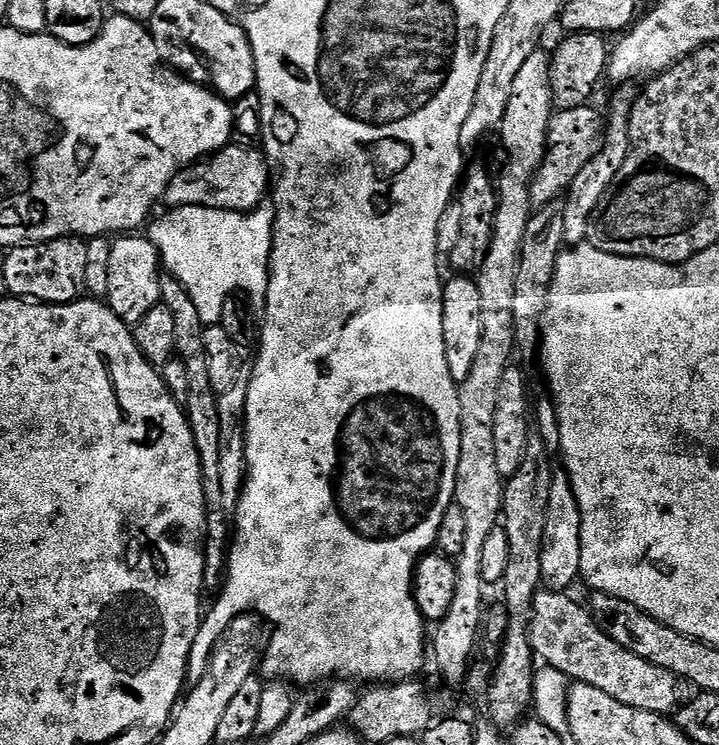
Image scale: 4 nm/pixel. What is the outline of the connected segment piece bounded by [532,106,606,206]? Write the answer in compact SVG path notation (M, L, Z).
M592 106L583 108L566 108L553 115L548 127L548 147L544 149L544 161L532 179L532 203L536 206L555 204L571 188L574 178L578 178L582 166L598 154L604 142L605 121Z

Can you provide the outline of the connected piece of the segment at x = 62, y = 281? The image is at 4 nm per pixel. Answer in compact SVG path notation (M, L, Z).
M80 238L51 240L46 244L17 246L7 253L2 264L6 286L16 298L42 304L71 304L86 292L88 244Z

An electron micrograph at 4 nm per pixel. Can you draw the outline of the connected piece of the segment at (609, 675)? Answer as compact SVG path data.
M542 594L537 597L530 625L533 653L541 661L544 659L549 669L568 678L573 676L584 683L581 685L614 701L639 712L671 715L679 705L679 679L665 668L654 666L626 650L605 629L603 632L596 625L595 618L582 605L567 598L564 594Z

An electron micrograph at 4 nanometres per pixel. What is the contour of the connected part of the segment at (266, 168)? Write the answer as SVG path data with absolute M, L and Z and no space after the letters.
M229 144L196 171L196 174L181 172L171 180L162 197L169 209L202 206L224 211L251 212L263 203L264 192L272 182L272 168L264 154L237 144Z

